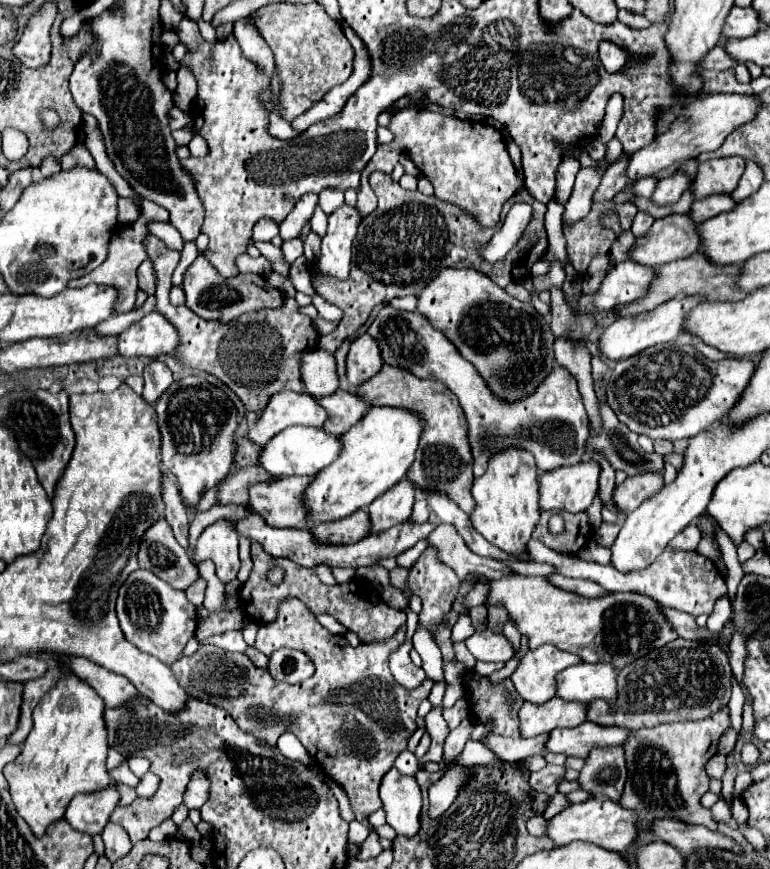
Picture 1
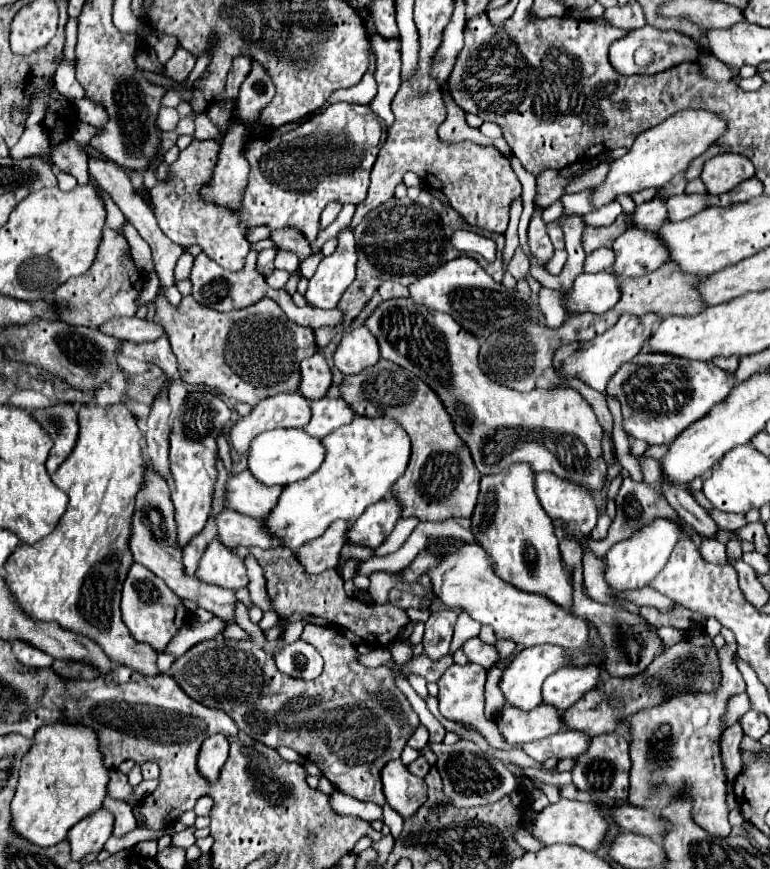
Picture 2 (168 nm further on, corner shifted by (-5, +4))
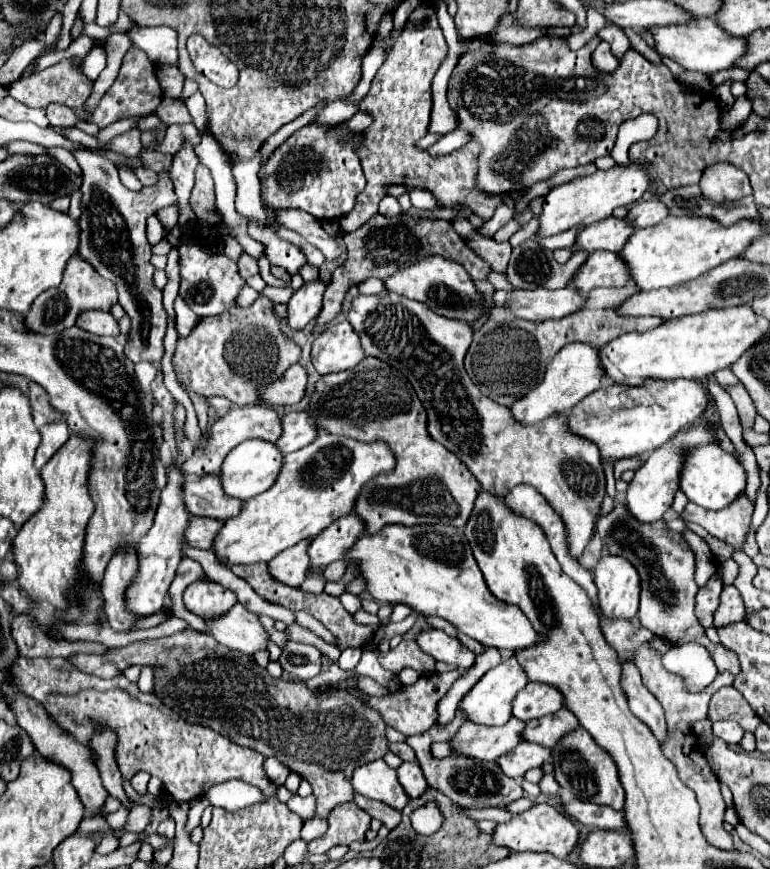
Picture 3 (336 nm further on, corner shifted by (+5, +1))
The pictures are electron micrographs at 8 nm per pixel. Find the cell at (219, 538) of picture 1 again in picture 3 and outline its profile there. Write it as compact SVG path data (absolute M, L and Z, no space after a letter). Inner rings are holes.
M197 581L185 589L183 603L185 603L187 611L195 613L203 621L209 621L209 619L215 619L215 617L223 615L225 611L229 611L237 603L237 597L233 591L229 591L217 583Z

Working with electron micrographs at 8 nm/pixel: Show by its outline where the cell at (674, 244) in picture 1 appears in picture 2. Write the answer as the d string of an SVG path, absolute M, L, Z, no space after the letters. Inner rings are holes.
M627 228L623 236L613 244L617 276L643 276L667 264L665 246L657 240L657 230L641 232L639 228Z

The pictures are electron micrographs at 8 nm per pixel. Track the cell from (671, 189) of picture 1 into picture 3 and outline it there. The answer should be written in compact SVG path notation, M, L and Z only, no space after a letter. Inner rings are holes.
M609 217L601 223L581 229L575 237L575 247L585 253L595 253L595 251L617 253L631 233L633 227L627 225L623 219Z

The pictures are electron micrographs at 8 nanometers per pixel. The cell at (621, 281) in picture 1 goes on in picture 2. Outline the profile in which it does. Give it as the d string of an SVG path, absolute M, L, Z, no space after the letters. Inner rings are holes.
M597 272L597 274L581 274L573 282L573 290L563 294L563 306L569 312L595 312L601 314L613 304L617 304L621 296L621 286L613 272Z

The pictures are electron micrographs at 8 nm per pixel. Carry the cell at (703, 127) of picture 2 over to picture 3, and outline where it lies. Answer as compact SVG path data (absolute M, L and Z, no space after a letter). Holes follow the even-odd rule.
M631 163L629 167L617 165L609 171L597 171L595 175L573 179L571 183L559 185L545 195L543 209L537 217L539 221L537 237L551 237L573 227L581 227L581 225L589 227L591 223L599 223L607 219L615 207L621 207L621 205L627 207L639 201L641 195L647 191L647 187L649 187L649 177L635 163Z

